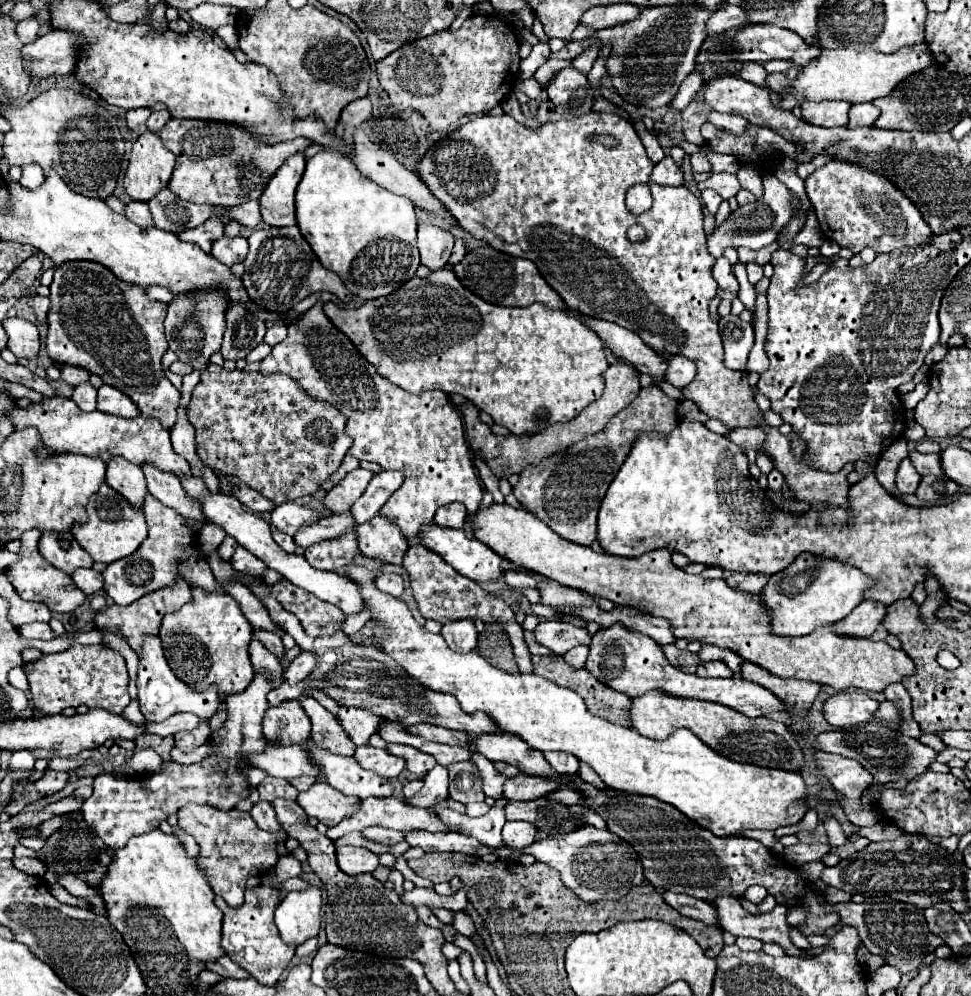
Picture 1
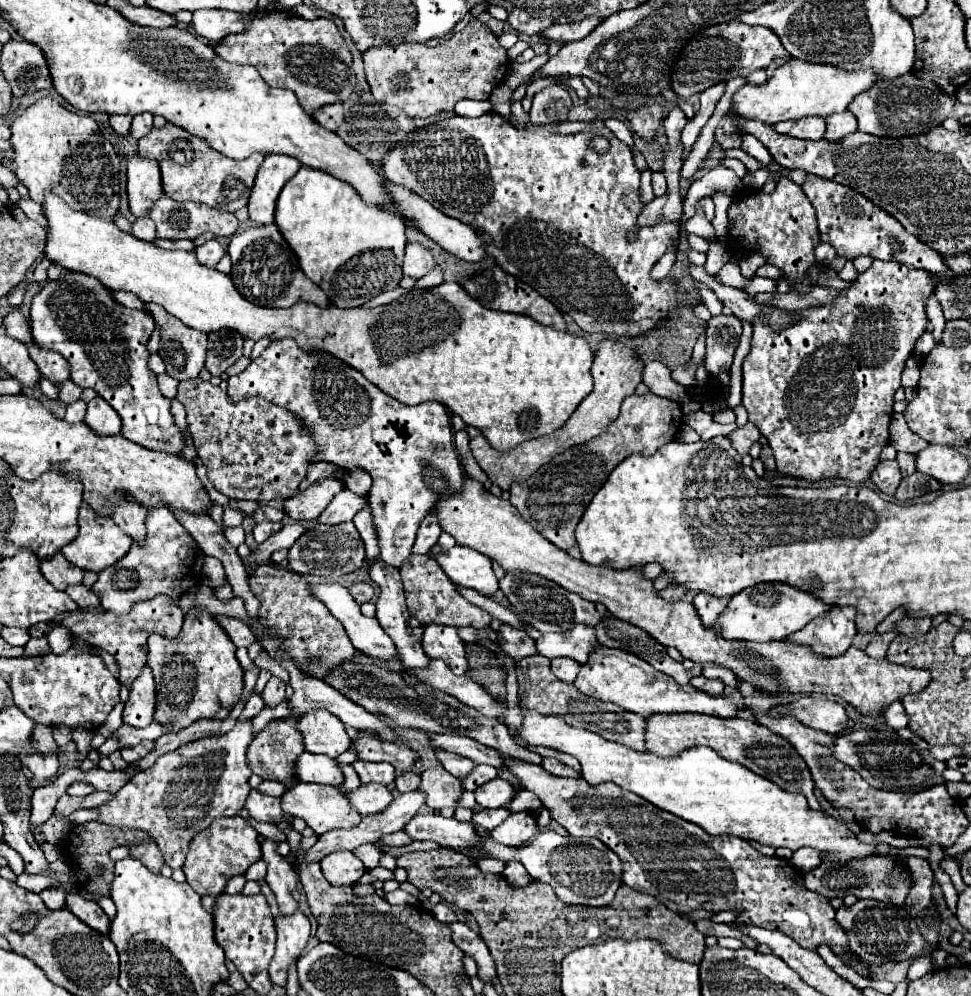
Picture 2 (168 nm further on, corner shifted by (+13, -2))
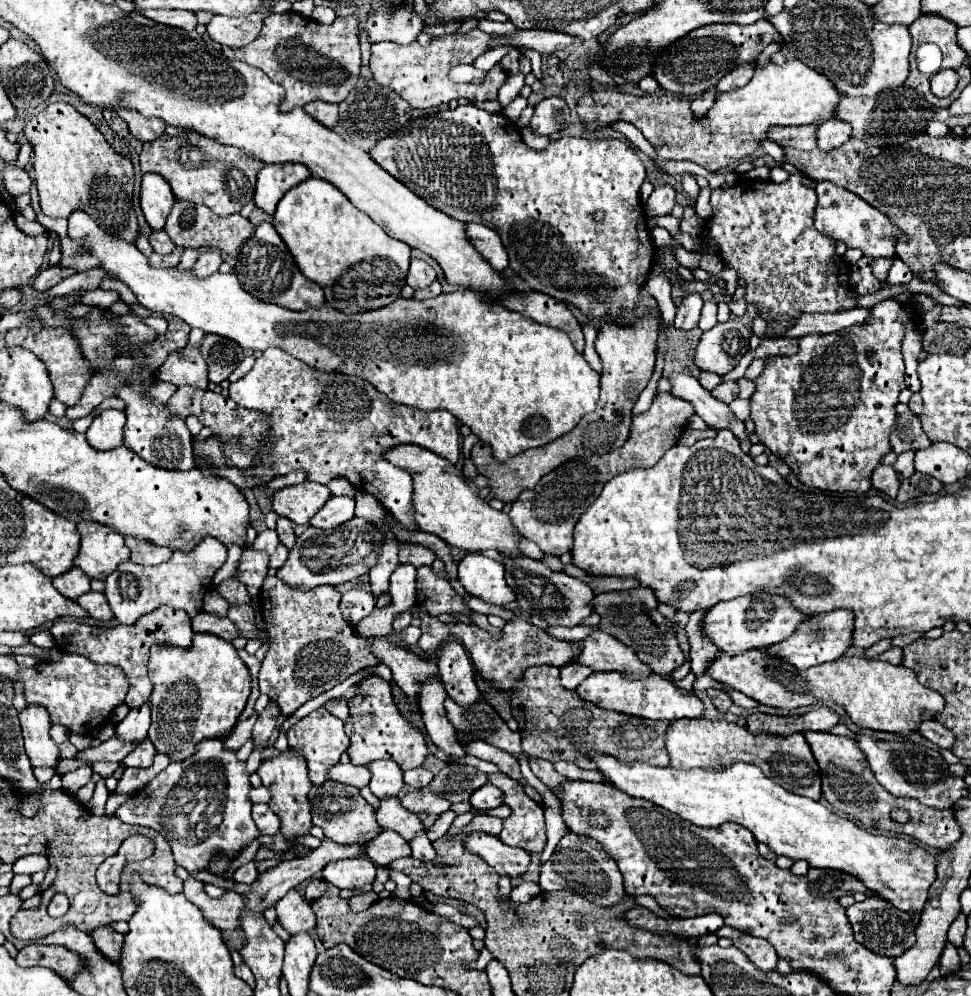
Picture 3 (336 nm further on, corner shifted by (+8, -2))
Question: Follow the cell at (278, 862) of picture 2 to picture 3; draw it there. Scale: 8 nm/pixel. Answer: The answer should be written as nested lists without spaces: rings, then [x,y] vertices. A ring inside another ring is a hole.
[[[297,890],[287,892],[287,896],[283,896],[277,904],[277,920],[279,924],[291,934],[299,934],[299,932],[313,932],[315,924],[315,914],[311,912],[309,902],[305,902]]]

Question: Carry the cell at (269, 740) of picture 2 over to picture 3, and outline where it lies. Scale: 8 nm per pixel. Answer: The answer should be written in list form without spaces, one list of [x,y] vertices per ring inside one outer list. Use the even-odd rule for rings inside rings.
[[[281,752],[279,756],[261,762],[257,774],[263,780],[263,786],[271,788],[271,800],[269,806],[271,810],[275,810],[275,814],[281,820],[281,834],[285,836],[285,840],[297,838],[297,836],[305,836],[311,830],[311,808],[309,808],[309,800],[307,800],[307,792],[311,790],[311,782],[307,776],[307,766],[303,756],[293,754],[293,752]]]

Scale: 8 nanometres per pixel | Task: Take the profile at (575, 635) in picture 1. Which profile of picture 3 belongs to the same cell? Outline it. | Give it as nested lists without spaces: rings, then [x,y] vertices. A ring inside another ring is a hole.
[[[601,630],[591,632],[583,640],[579,662],[595,672],[621,672],[623,676],[631,676],[635,680],[653,674],[653,670],[645,662],[641,662],[629,646],[621,644]]]

